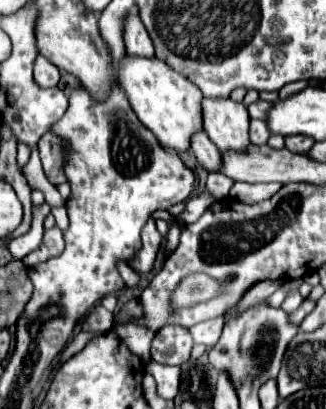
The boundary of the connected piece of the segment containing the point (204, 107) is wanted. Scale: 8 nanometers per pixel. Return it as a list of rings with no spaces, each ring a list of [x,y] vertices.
[[[205,97],[201,103],[201,111],[203,111],[203,129],[221,151],[247,149],[249,115],[245,105],[237,105],[233,99]]]

